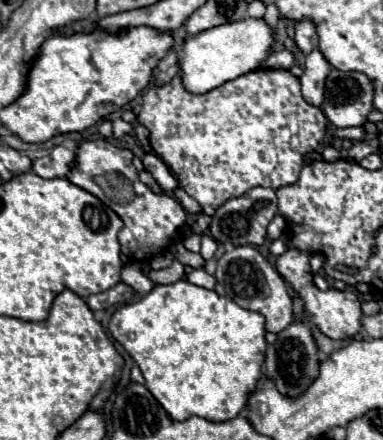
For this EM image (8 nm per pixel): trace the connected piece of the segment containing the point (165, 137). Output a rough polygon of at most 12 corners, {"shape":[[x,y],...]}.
{"shape":[[288,69],[202,95],[146,89],[138,121],[210,217],[296,183],[322,109]]}

